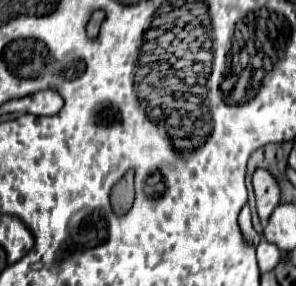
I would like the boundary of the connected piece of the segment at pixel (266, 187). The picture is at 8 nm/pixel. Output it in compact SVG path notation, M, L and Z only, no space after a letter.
M256 169L252 177L254 195L256 195L256 207L262 225L266 225L270 213L278 207L280 201L280 183L278 177L268 169Z

